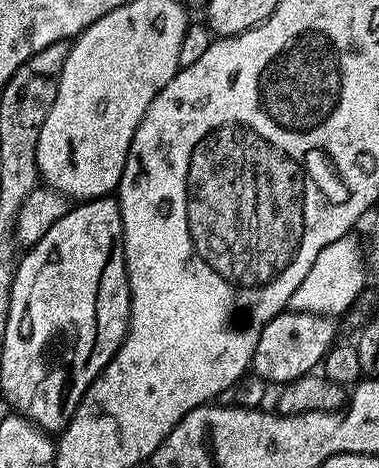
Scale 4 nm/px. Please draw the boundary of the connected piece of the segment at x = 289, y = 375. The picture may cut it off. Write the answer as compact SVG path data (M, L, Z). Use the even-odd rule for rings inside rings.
M281 312L275 314L260 331L256 342L256 351L252 354L250 370L260 380L272 384L290 383L303 374L311 374L323 363L328 351L332 349L336 338L336 326L328 314L298 314Z

